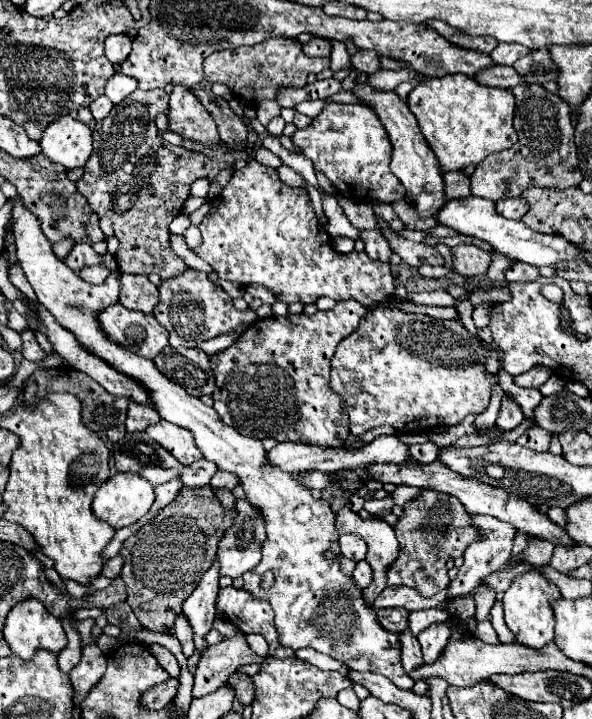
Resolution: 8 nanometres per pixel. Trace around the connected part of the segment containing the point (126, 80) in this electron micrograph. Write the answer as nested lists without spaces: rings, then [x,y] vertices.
[[[118,72],[106,84],[106,96],[112,100],[112,104],[120,104],[134,90],[136,90],[136,80]]]

